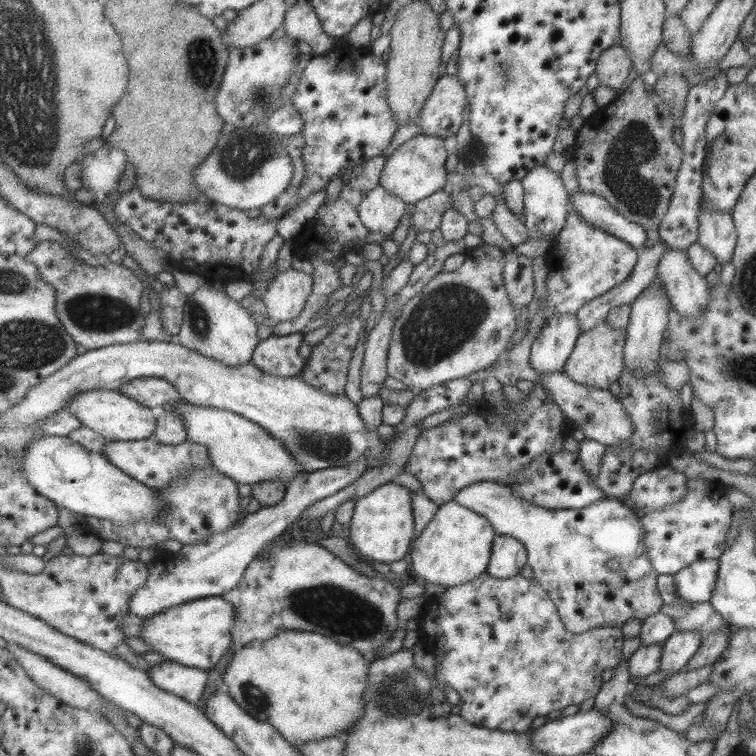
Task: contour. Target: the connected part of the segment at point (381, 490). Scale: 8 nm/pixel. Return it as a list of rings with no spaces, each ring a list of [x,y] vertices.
[[[389,482],[374,488],[369,494],[356,500],[348,523],[348,542],[362,557],[385,564],[403,558],[416,537],[416,532],[413,530],[410,491]]]

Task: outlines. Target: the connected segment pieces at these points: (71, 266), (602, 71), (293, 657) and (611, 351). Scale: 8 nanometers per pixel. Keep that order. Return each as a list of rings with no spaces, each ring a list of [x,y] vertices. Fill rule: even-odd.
[[[41,240],[23,256],[32,262],[41,280],[54,290],[54,309],[65,333],[86,350],[96,350],[111,344],[129,344],[143,341],[140,330],[145,318],[139,312],[141,281],[133,271],[108,261],[91,266],[70,256],[56,241]]]
[[[613,45],[601,51],[594,71],[597,73],[599,84],[609,86],[619,94],[618,88],[631,72],[631,68],[627,51],[620,45]]]
[[[282,630],[267,640],[254,640],[232,653],[232,658],[221,675],[229,696],[249,716],[270,724],[289,743],[300,746],[305,741],[319,740],[328,736],[339,737],[363,712],[361,692],[369,658],[350,646],[343,646],[322,634]]]
[[[599,320],[591,330],[581,333],[575,342],[575,347],[573,348],[570,356],[567,358],[565,365],[563,366],[563,371],[567,374],[567,377],[579,385],[585,387],[591,387],[599,390],[606,390],[608,386],[616,382],[623,367],[623,348],[625,343],[626,329],[611,329],[607,320]]]

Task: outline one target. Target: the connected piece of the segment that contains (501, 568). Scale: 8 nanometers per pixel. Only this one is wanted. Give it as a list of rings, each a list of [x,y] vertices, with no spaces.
[[[503,534],[493,537],[485,573],[493,578],[509,578],[525,563],[526,552],[521,542]]]

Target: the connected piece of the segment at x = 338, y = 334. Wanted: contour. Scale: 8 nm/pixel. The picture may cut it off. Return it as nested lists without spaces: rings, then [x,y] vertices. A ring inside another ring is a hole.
[[[355,313],[352,317],[343,318],[321,342],[309,346],[311,356],[305,355],[305,366],[296,374],[297,379],[301,379],[307,385],[313,386],[323,393],[344,395],[347,368],[363,326],[359,317],[359,314]]]

